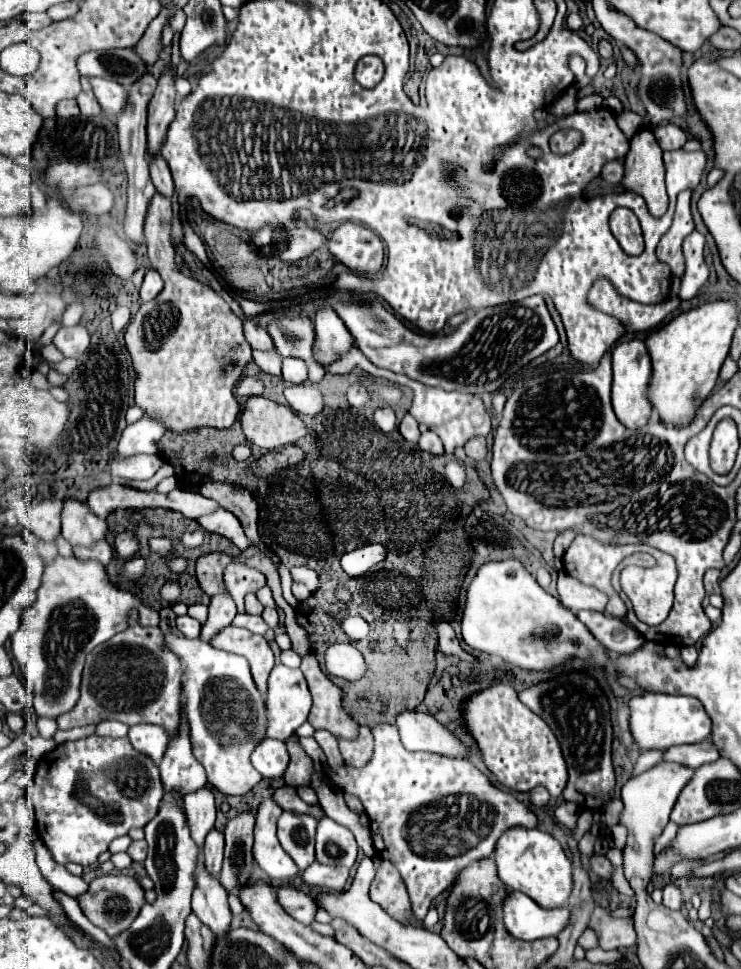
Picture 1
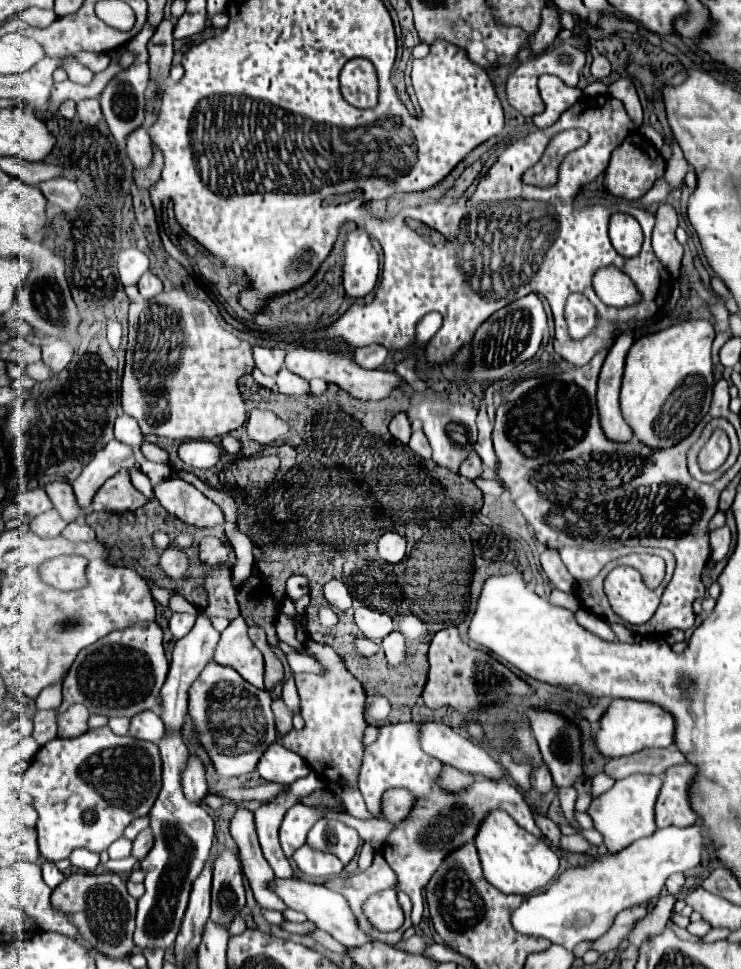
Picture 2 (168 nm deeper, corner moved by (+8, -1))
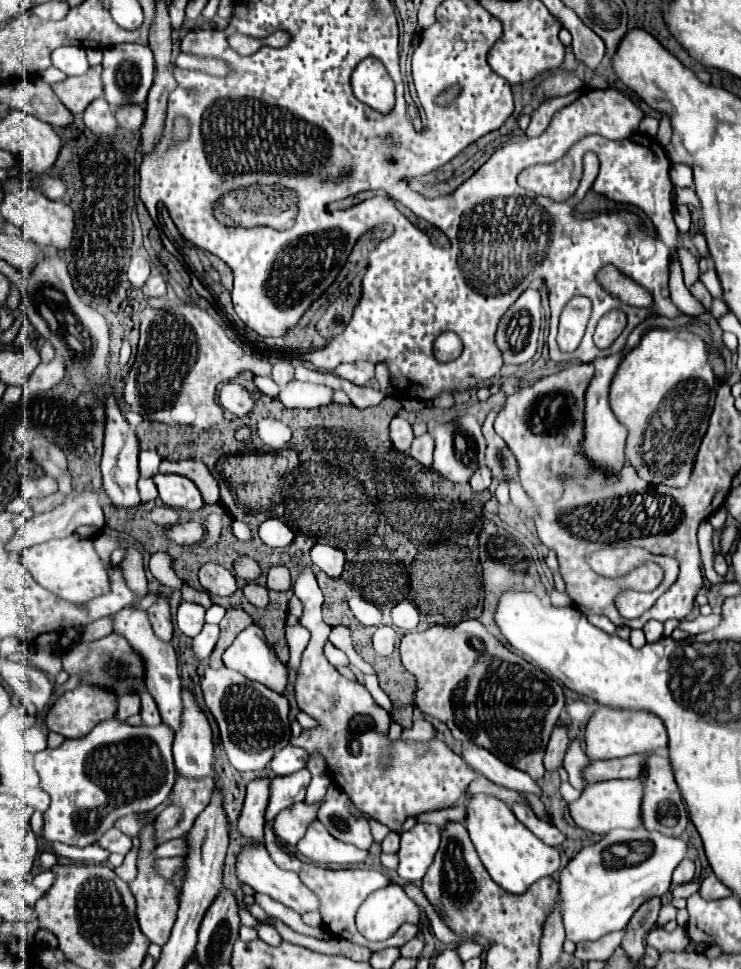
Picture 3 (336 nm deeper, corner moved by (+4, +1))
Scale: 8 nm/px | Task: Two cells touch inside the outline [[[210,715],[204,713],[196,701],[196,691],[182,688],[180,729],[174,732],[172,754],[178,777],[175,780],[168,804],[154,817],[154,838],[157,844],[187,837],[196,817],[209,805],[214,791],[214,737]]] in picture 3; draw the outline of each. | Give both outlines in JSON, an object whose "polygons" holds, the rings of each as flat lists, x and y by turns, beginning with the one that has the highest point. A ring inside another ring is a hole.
{"polygons":[[[184,686,182,688,180,729,174,732,172,754,178,774,190,778,190,780,200,780,204,777,215,778,214,737,210,722,210,715,204,713,196,701,196,691]],[[178,774,168,804,154,817,154,838,157,844,187,837,196,817,209,805,215,778,190,780]]]}

